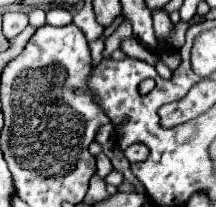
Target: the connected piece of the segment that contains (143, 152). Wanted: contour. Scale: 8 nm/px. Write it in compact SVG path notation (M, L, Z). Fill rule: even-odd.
M135 143L133 147L127 147L127 149L125 149L125 157L127 157L131 163L141 163L141 161L147 159L147 147Z

